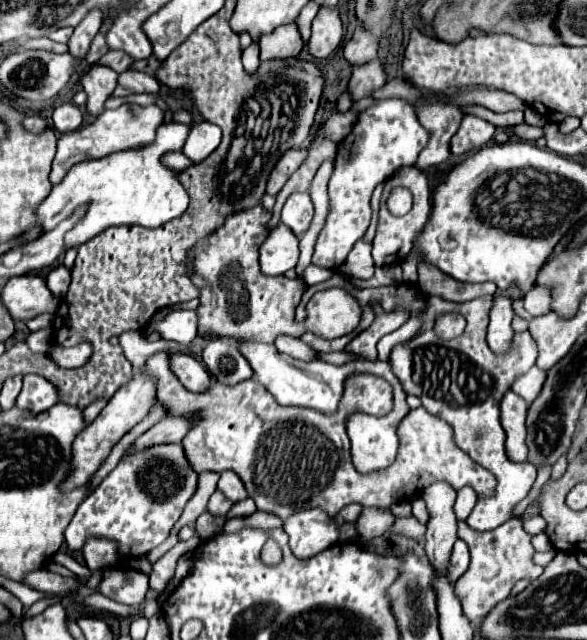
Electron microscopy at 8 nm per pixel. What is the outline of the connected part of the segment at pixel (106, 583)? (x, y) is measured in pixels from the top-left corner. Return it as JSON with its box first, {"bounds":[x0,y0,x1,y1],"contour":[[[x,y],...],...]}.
{"bounds":[98,567,148,605],"contour":[[[114,567],[102,569],[102,581],[98,585],[98,591],[114,601],[136,605],[142,603],[148,591],[148,575],[146,573],[128,573]]]}

